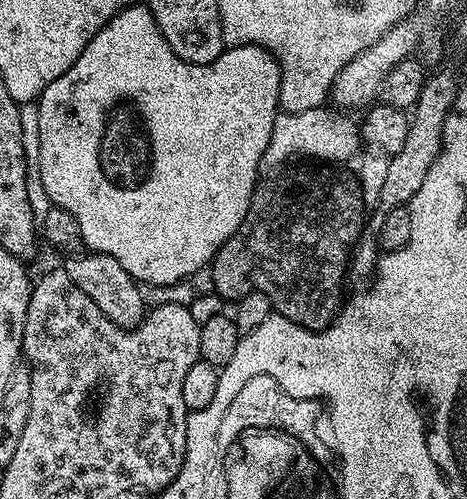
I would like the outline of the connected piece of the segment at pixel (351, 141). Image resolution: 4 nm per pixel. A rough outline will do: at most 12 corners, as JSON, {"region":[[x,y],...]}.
{"region":[[327,106],[274,118],[263,162],[354,161],[358,123]]}

